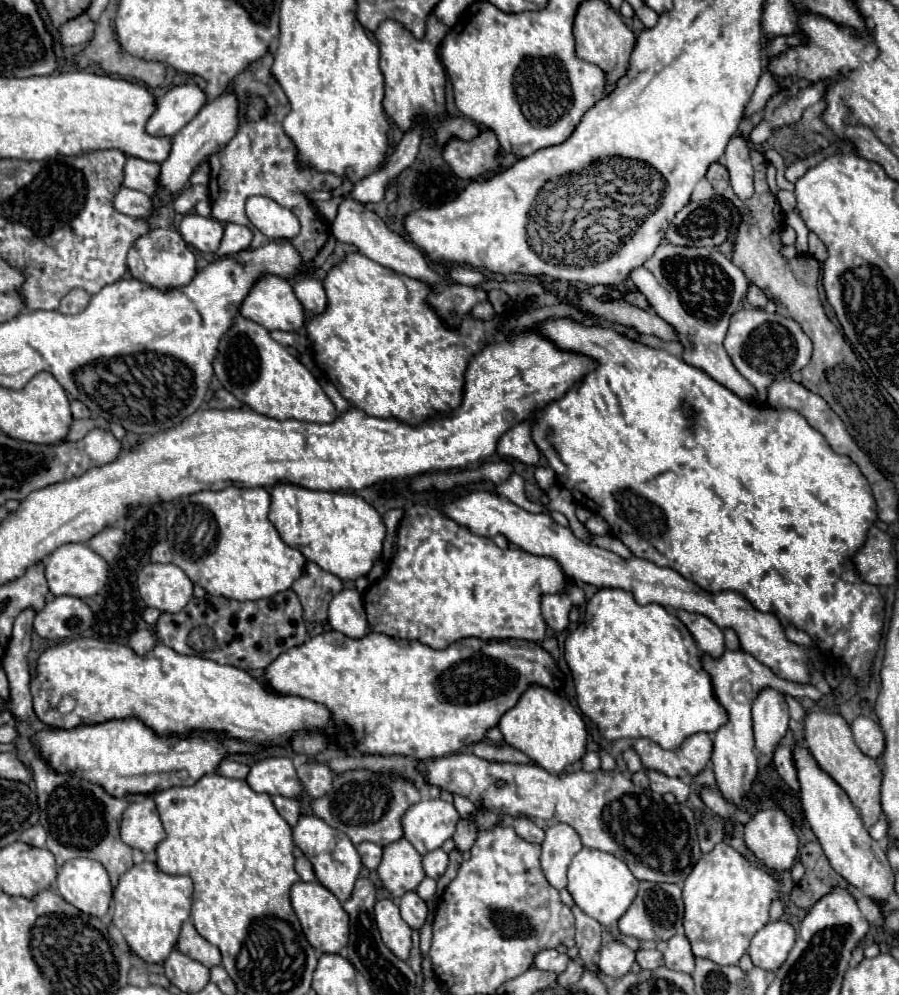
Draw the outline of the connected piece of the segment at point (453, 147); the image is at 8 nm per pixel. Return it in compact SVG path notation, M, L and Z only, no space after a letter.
M484 130L474 140L468 140L468 142L460 138L450 138L450 142L446 142L446 146L442 148L442 158L458 178L478 180L480 176L498 170L498 152L500 152L500 144L496 134L492 130Z

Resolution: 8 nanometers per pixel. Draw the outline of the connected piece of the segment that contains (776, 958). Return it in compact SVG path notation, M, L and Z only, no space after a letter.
M784 920L770 922L760 932L756 932L756 936L750 942L748 954L754 966L776 972L788 958L794 940L796 940L796 932L788 922Z

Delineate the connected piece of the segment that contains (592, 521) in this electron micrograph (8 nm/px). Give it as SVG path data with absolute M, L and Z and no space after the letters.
M598 514L592 515L585 523L586 528L593 534L606 535L610 532L610 527L607 522Z

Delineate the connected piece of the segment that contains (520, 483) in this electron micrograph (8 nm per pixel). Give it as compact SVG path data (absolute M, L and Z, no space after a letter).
M514 472L510 474L510 478L508 478L506 482L494 486L494 492L500 494L500 496L504 496L504 498L508 498L510 502L522 506L522 508L528 510L528 512L538 514L538 512L546 512L546 510L548 510L546 506L534 504L534 502L530 502L530 500L526 498L526 494L524 494L524 478L518 476L518 474L514 474Z

